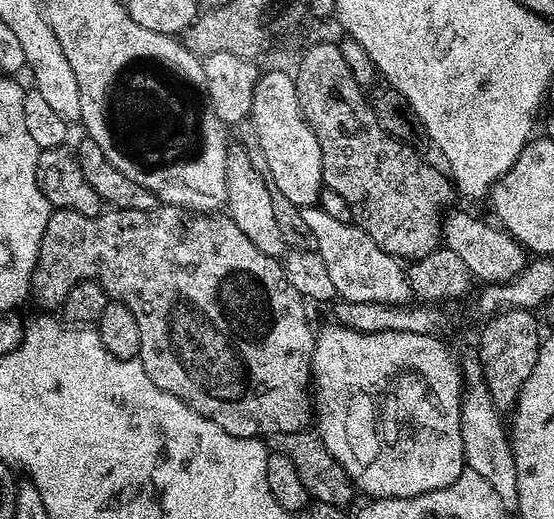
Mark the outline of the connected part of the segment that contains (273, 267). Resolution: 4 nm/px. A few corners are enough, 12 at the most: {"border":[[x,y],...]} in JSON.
{"border":[[51,210],[33,298],[93,279],[224,433],[312,423],[316,331],[226,213]]}

